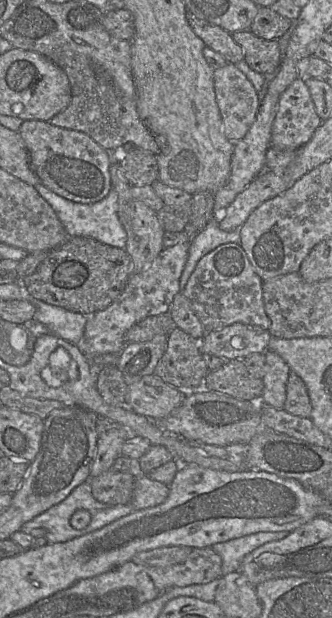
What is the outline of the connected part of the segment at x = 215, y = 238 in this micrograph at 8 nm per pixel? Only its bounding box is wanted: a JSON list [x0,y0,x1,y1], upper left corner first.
[180,220,241,292]

